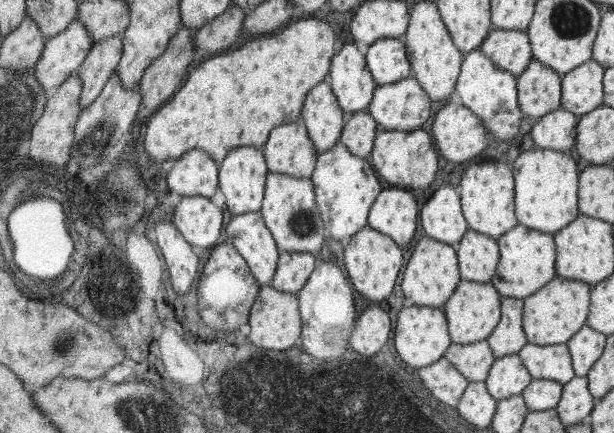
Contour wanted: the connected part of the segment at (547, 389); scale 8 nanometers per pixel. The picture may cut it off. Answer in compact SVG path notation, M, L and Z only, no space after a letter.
M535 379L521 395L530 411L549 411L561 402L562 387L559 381Z

